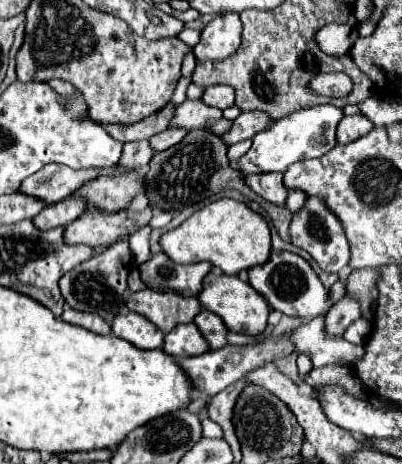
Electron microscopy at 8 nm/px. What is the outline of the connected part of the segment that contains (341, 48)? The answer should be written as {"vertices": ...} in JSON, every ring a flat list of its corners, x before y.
{"vertices":[[350,16,348,22,344,24,326,24,314,34,318,48,324,54,336,56,336,58,348,54,356,38,358,38,358,22,354,16]]}

